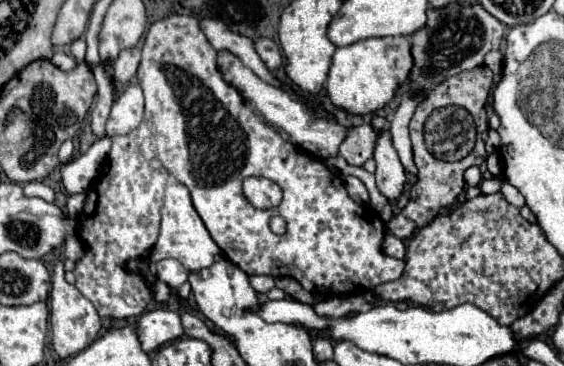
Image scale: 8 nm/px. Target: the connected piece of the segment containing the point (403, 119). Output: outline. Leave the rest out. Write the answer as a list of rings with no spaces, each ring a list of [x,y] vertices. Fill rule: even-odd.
[[[408,95],[408,97],[400,103],[400,107],[396,109],[396,113],[394,113],[394,117],[392,117],[392,127],[390,127],[392,139],[394,139],[394,149],[396,149],[398,155],[400,155],[402,167],[404,167],[408,173],[412,173],[412,175],[416,175],[418,169],[416,169],[414,159],[412,159],[412,143],[410,143],[410,137],[408,137],[408,123],[410,123],[410,119],[412,119],[412,115],[414,115],[416,105],[418,105],[418,97]]]

